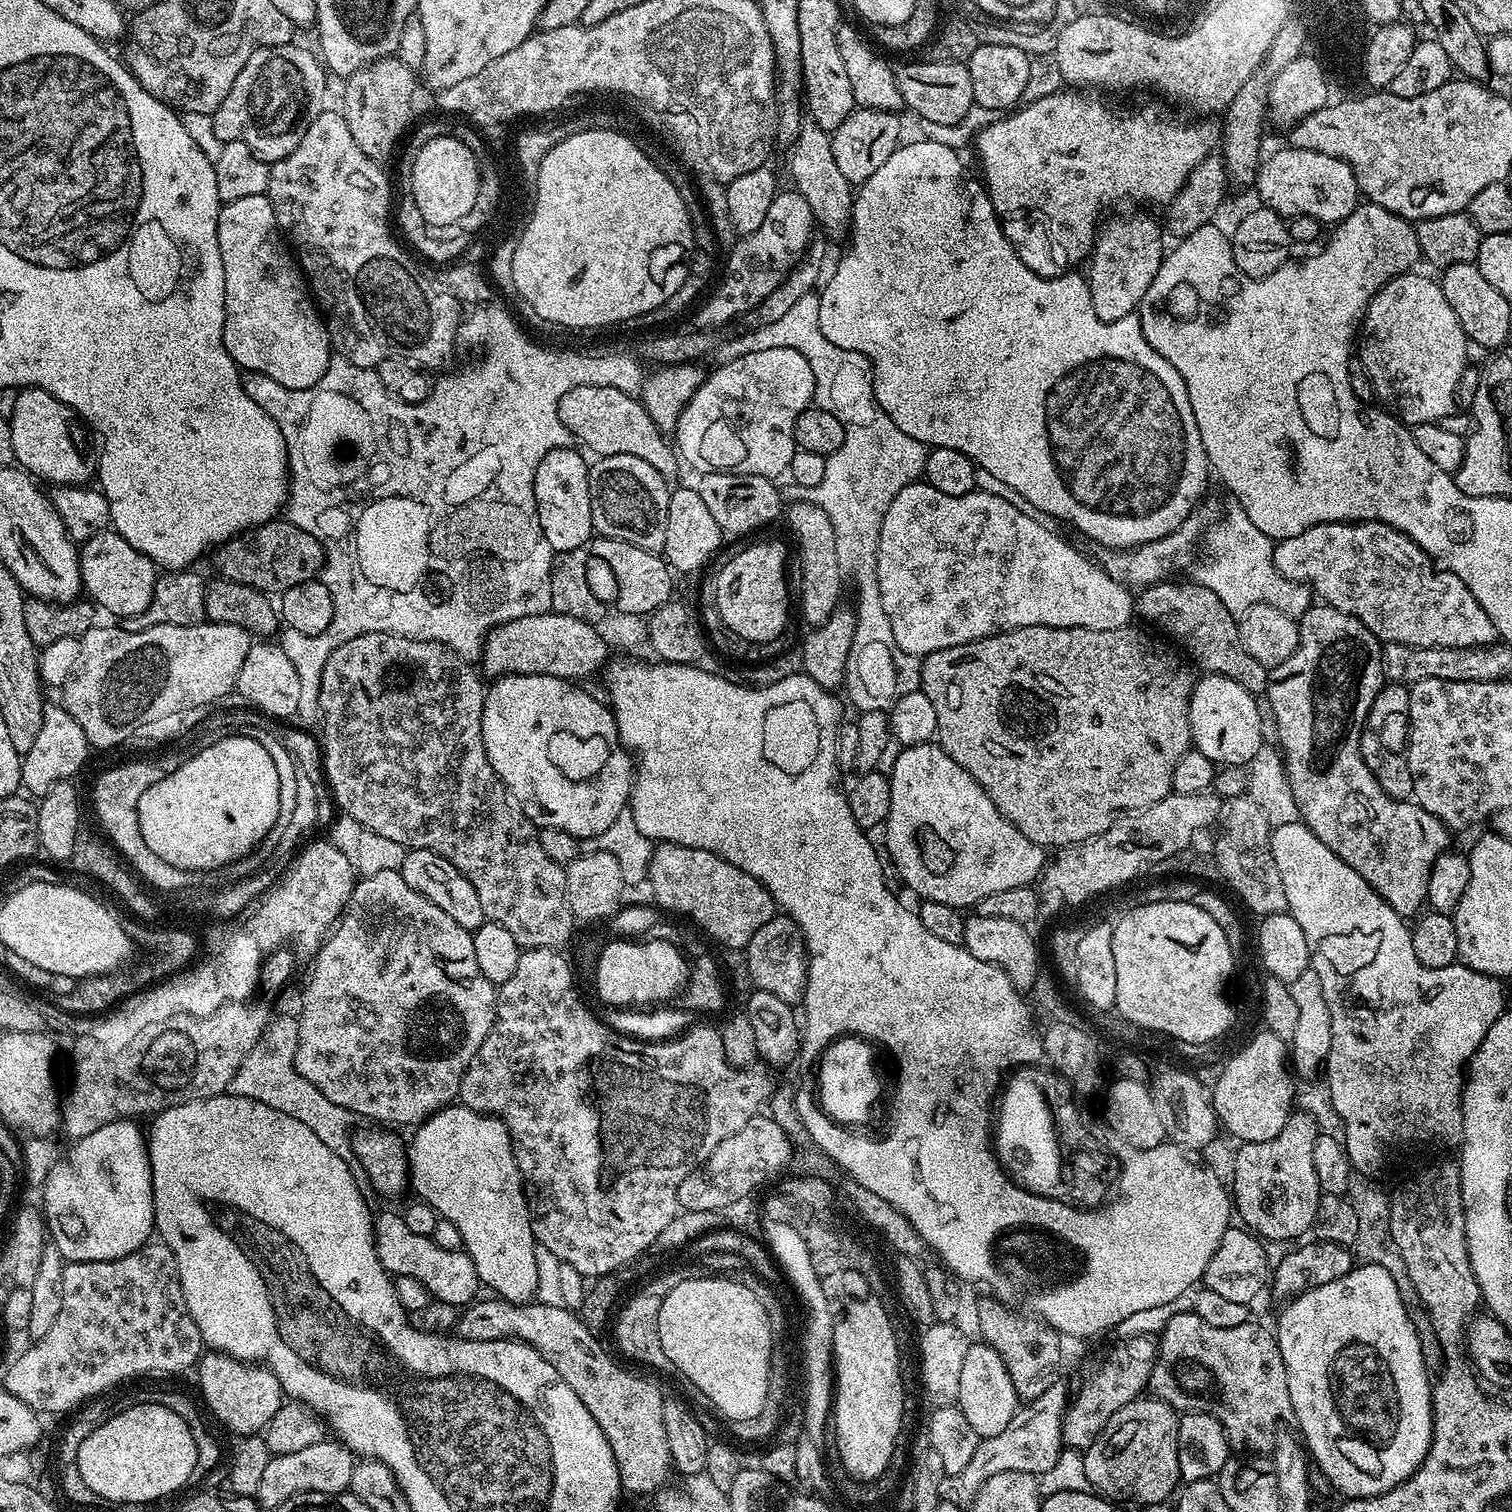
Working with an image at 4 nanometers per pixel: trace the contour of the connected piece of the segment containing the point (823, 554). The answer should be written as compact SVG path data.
M804 498L797 504L787 505L786 520L792 527L792 532L796 535L796 540L800 543L800 612L804 615L804 620L808 626L817 626L834 615L841 607L840 603L840 576L842 569L838 562L838 550L836 549L836 539L834 538L834 526L830 526L830 518L826 510L822 510L811 499Z

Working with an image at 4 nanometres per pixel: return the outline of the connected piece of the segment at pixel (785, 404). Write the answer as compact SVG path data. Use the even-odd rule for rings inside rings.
M771 348L770 350L758 350L757 352L748 352L744 356L734 356L725 359L725 364L721 366L717 372L709 371L704 377L704 383L690 398L690 402L684 408L680 415L680 421L676 424L674 433L674 444L678 449L679 455L688 464L693 464L699 470L707 470L709 472L736 472L739 476L767 476L769 478L777 478L789 471L792 467L792 459L798 451L796 446L796 419L802 415L805 408L813 403L816 394L816 383L814 382L814 374L810 370L810 362L806 358L802 358L802 354L798 354L798 350L790 350L789 348Z

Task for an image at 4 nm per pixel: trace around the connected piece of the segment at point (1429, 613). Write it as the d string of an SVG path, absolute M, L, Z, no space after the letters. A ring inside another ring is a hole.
M1377 520L1315 524L1294 538L1279 541L1272 553L1276 569L1282 575L1308 585L1330 607L1358 618L1381 642L1409 644L1415 648L1481 648L1497 643L1490 614L1478 606L1478 598L1470 594L1466 582L1437 566L1410 537L1389 524Z

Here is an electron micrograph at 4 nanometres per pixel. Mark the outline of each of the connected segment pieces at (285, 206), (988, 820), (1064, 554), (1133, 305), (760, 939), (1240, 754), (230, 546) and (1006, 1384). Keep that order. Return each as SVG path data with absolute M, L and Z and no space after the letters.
M322 110L311 120L308 124L308 129L302 134L302 138L294 146L292 152L288 156L281 158L281 160L275 161L268 169L270 182L268 183L266 195L270 203L274 206L276 226L280 229L281 233L286 234L287 243L290 245L291 251L294 253L295 259L298 261L307 283L310 285L311 295L318 301L319 311L322 313L328 325L328 338L332 341L333 349L339 355L345 356L347 360L363 368L376 368L386 358L394 358L395 356L410 358L425 366L436 364L451 350L452 343L457 343L458 333L462 323L462 311L460 312L462 304L447 289L439 286L431 275L430 277L423 276L420 273L419 266L400 249L401 241L394 235L394 228L390 223L390 209L394 204L394 194L392 196L391 190L388 189L387 174L380 169L382 167L377 161L367 157L362 152L361 147L358 146L358 143L354 142L354 137L350 134L350 129L341 113L336 110L334 112L328 111Z
M929 742L919 744L918 746L910 746L909 748L900 748L897 761L894 762L894 768L890 775L892 785L890 786L890 814L888 819L882 825L882 833L884 832L884 844L888 847L888 856L892 859L892 864L896 867L898 875L904 879L904 884L912 892L917 892L920 900L933 900L934 902L946 902L946 906L954 906L961 910L971 909L986 894L994 894L998 890L1010 890L1010 886L1022 886L1023 884L1031 885L1032 879L1039 877L1046 867L1045 849L1039 844L1025 840L1023 834L1005 820L999 810L990 802L990 798L982 790L982 786L978 786L978 782L974 782L974 778L966 770L962 770L962 766L958 766L958 762L954 762L954 758L950 758L950 754L946 754L940 748L939 743Z
M917 482L908 484L890 502L880 527L880 545L876 555L876 577L878 590L882 598L882 610L886 610L886 618L890 618L890 630L894 630L894 638L906 654L923 658L931 652L937 652L950 646L969 644L975 640L985 640L987 636L996 636L999 632L1013 632L1015 628L1026 626L1054 626L1055 628L1089 628L1090 630L1114 630L1123 628L1134 616L1134 596L1119 580L1115 580L1109 572L1105 572L1099 563L1079 556L1060 536L1055 536L1044 524L1035 520L1035 515L1027 516L1019 503L1011 504L1004 496L995 496L992 492L977 490L961 496L942 494L932 484Z
M1120 216L1101 227L1094 237L1086 279L1092 295L1092 305L1104 322L1135 313L1144 300L1158 266L1164 261L1166 247L1160 228L1148 216Z
M777 914L766 922L766 926L758 929L758 934L750 938L746 949L748 961L748 979L753 989L774 994L774 998L782 998L782 1002L796 1006L801 1003L804 994L804 983L808 977L808 965L804 942L796 923L789 916Z
M1211 674L1201 675L1199 679L1193 683L1192 697L1188 699L1188 717L1190 718L1190 726L1192 727L1192 743L1194 747L1196 747L1202 754L1206 754L1206 758L1210 758L1213 764L1217 766L1249 765L1251 760L1254 759L1255 755L1258 754L1262 747L1262 741L1260 741L1260 708L1256 705L1256 700L1257 697L1253 695L1253 693L1247 692L1242 686L1238 686L1238 682L1234 682L1230 678L1226 678L1225 676L1213 676Z
M273 518L266 524L232 537L215 555L216 564L220 567L219 575L223 579L249 584L262 593L281 594L292 586L317 579L321 575L319 572L324 564L324 548L321 541L291 524L287 518Z
M983 1342L969 1343L963 1359L962 1374L959 1375L958 1394L955 1403L966 1421L980 1438L999 1434L1006 1430L1006 1422L1014 1418L1018 1410L1018 1397L1014 1382L1002 1362L1002 1358L990 1345Z

